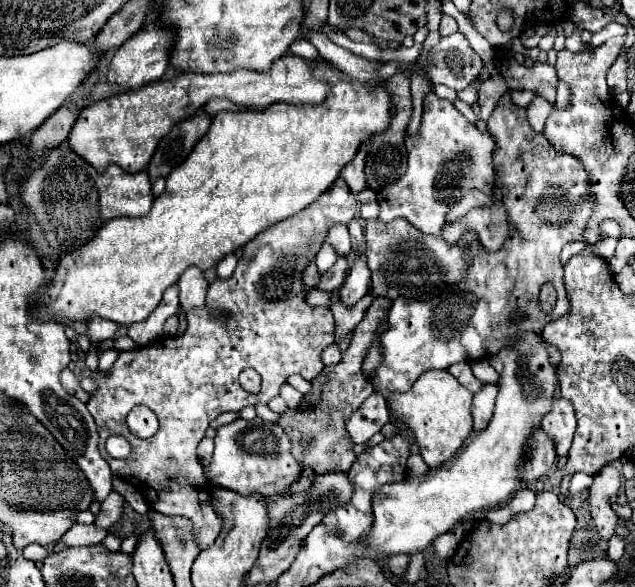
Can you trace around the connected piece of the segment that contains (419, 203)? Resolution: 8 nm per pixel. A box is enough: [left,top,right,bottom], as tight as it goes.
[377,91,495,235]

